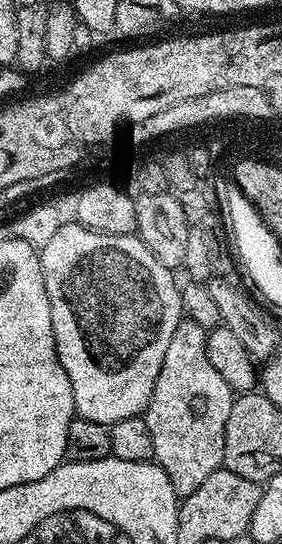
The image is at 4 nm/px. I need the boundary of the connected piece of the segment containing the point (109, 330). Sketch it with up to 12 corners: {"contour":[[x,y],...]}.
{"contour":[[124,231],[39,250],[76,417],[141,416],[182,319]]}

